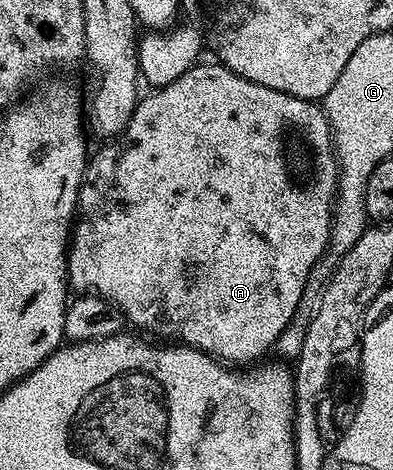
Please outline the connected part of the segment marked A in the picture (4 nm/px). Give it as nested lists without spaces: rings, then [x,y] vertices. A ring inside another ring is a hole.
[[[193,65],[184,74],[177,76],[177,80],[147,92],[151,94],[144,93],[135,105],[133,116],[123,133],[100,145],[103,147],[99,154],[90,155],[87,169],[83,172],[83,182],[79,185],[77,217],[67,247],[67,280],[72,291],[94,292],[98,297],[107,299],[130,325],[132,322],[136,326],[136,331],[148,330],[149,333],[156,334],[151,336],[159,340],[170,339],[167,337],[175,334],[176,343],[203,350],[224,364],[255,364],[264,357],[262,354],[270,346],[272,349],[278,343],[287,325],[300,313],[299,301],[307,290],[311,269],[331,246],[335,195],[339,189],[339,159],[335,153],[335,144],[331,141],[331,129],[322,105],[309,98],[289,96],[285,92],[253,84],[247,78],[237,76],[228,66],[203,65]],[[207,142],[211,142],[215,149],[215,162],[227,182],[219,182],[216,186],[206,186],[203,182],[196,186],[182,186],[175,182],[178,174],[187,174],[190,170],[199,178],[214,172],[214,164],[207,159]],[[111,197],[119,202],[107,202]]]

